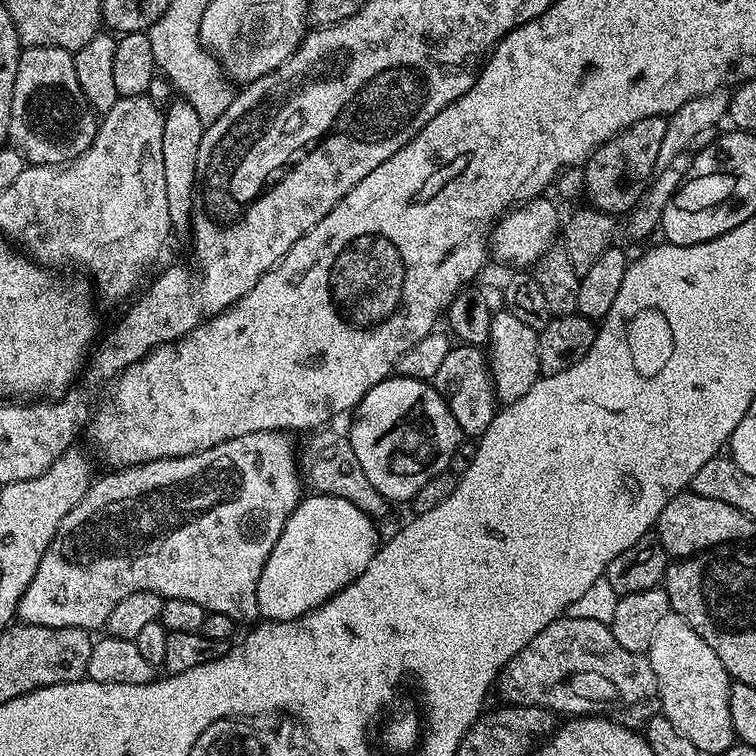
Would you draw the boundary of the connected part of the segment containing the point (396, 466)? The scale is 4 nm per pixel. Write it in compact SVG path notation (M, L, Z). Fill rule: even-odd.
M393 374L387 380L378 382L378 386L371 388L356 405L350 419L352 419L352 429L347 429L346 435L348 441L354 446L354 454L358 457L358 462L362 465L362 471L366 473L366 478L370 478L370 486L374 486L374 490L378 490L378 494L382 494L384 499L389 502L395 502L395 500L411 501L412 496L418 494L418 490L422 490L422 486L426 486L426 482L430 482L430 478L434 478L439 472L448 471L448 463L462 441L462 433L458 422L454 422L454 414L450 414L450 410L444 400L441 400L435 386L427 380L415 380L408 376Z

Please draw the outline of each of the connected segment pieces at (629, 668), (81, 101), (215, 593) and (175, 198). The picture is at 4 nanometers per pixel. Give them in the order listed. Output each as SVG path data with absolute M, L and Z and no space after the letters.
M565 614L510 658L499 674L499 688L509 705L545 708L553 714L565 712L565 717L579 718L616 714L612 712L632 708L647 696L655 697L656 679L647 655L618 646L609 625Z
M29 48L20 54L10 106L10 144L29 165L63 166L91 146L98 127L97 113L88 107L74 70L73 53L64 48Z
M259 432L258 434L246 434L242 438L234 438L222 442L218 446L214 446L208 450L195 452L189 456L179 456L178 458L166 458L165 460L155 460L154 462L146 462L145 464L136 464L133 468L121 468L119 470L109 471L109 476L104 476L95 481L89 487L87 494L78 502L78 506L74 506L74 510L70 510L70 514L66 514L66 518L62 518L62 522L58 526L58 530L54 534L54 538L50 542L50 546L46 546L46 554L42 554L42 562L38 562L38 570L34 570L34 578L30 578L30 584L26 586L26 590L20 598L20 604L16 607L15 615L19 617L23 623L33 624L34 626L50 626L51 628L82 628L85 630L93 630L92 628L103 629L110 618L110 610L114 610L114 606L118 606L118 602L122 602L122 598L126 598L126 594L134 594L135 592L153 592L158 594L164 600L170 598L186 598L186 602L198 602L198 606L202 606L205 613L217 612L218 614L226 614L226 618L243 622L243 620L255 621L260 616L260 607L256 605L256 591L258 590L258 578L262 578L262 570L266 558L270 558L270 550L274 550L274 542L278 542L278 538L282 534L282 530L286 526L286 522L290 518L290 514L300 505L302 499L302 477L298 471L298 448L294 443L293 437L282 432Z
M176 98L163 109L162 175L166 181L166 207L170 209L172 232L187 233L192 226L192 193L196 191L198 146L202 146L205 126L194 107L183 98Z

